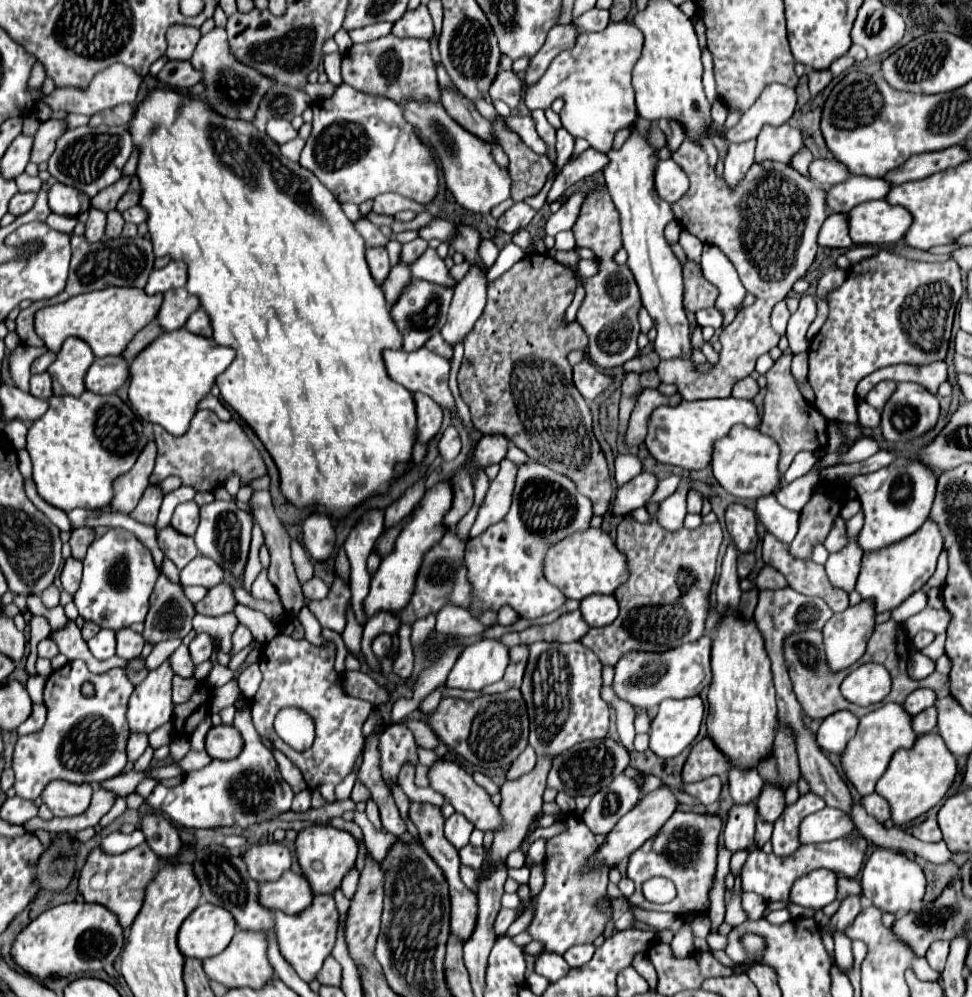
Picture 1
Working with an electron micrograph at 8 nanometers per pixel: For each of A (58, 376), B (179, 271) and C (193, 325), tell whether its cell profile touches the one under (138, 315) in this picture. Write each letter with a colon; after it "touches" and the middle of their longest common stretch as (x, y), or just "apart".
A: touches (79, 338)
B: touches (152, 294)
C: apart

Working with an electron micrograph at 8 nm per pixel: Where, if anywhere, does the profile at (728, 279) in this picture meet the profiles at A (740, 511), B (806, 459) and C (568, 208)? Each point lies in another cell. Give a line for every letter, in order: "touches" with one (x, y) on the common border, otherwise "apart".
A: apart
B: apart
C: apart

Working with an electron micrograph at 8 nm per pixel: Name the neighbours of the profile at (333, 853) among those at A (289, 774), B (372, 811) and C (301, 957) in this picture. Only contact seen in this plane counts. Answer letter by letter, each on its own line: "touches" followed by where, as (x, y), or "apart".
A: apart
B: apart
C: touches (324, 894)

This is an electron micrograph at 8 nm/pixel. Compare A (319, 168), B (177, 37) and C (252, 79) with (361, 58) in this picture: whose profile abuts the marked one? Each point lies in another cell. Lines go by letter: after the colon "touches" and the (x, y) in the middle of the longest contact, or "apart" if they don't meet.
A: touches (370, 94)
B: apart
C: apart

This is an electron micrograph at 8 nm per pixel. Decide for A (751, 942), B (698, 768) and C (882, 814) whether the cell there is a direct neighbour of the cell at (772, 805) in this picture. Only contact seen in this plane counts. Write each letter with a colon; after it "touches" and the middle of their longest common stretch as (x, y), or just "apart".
A: apart
B: apart
C: apart

